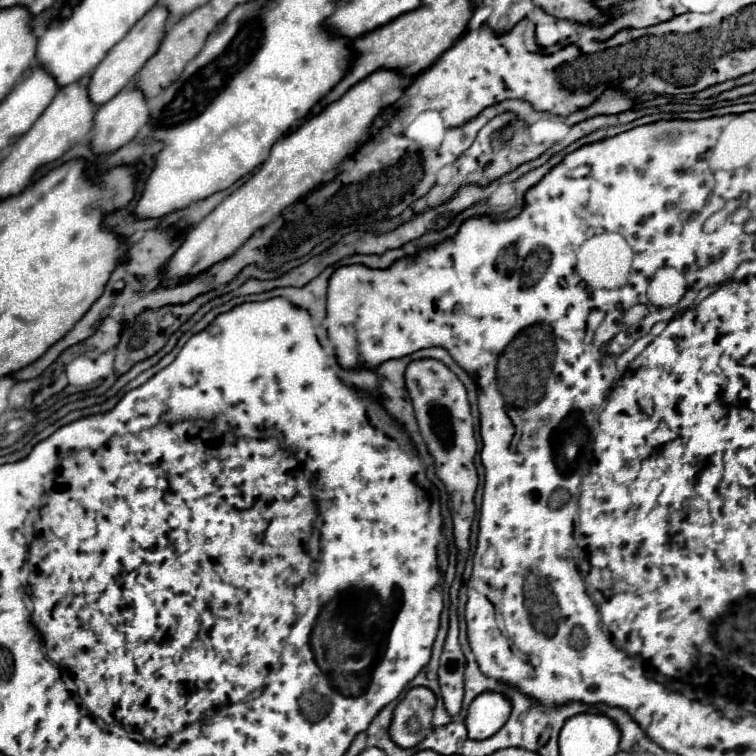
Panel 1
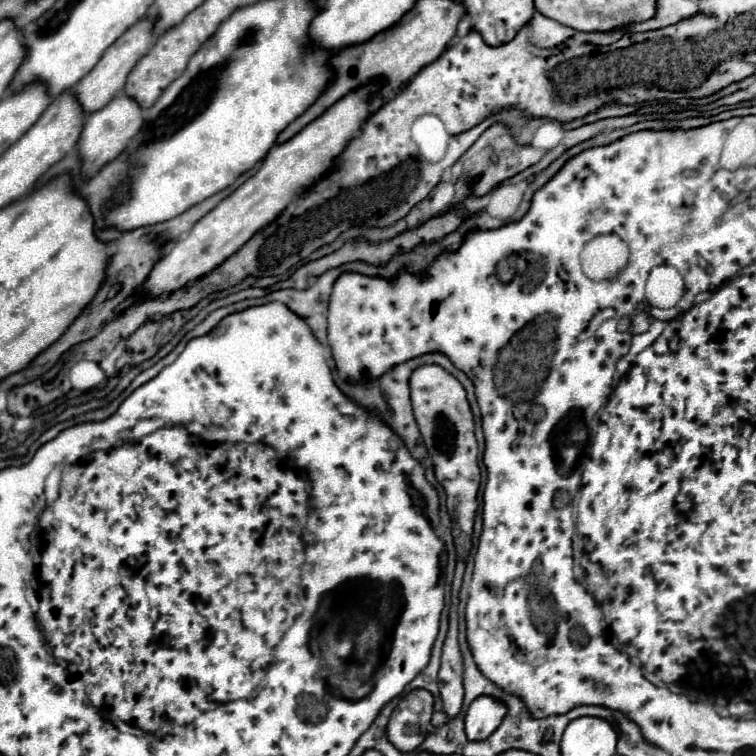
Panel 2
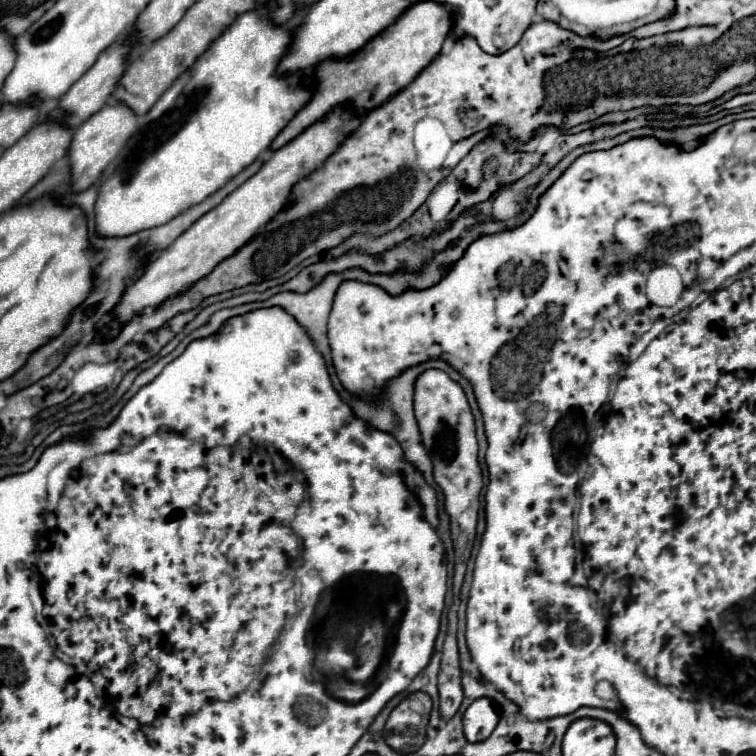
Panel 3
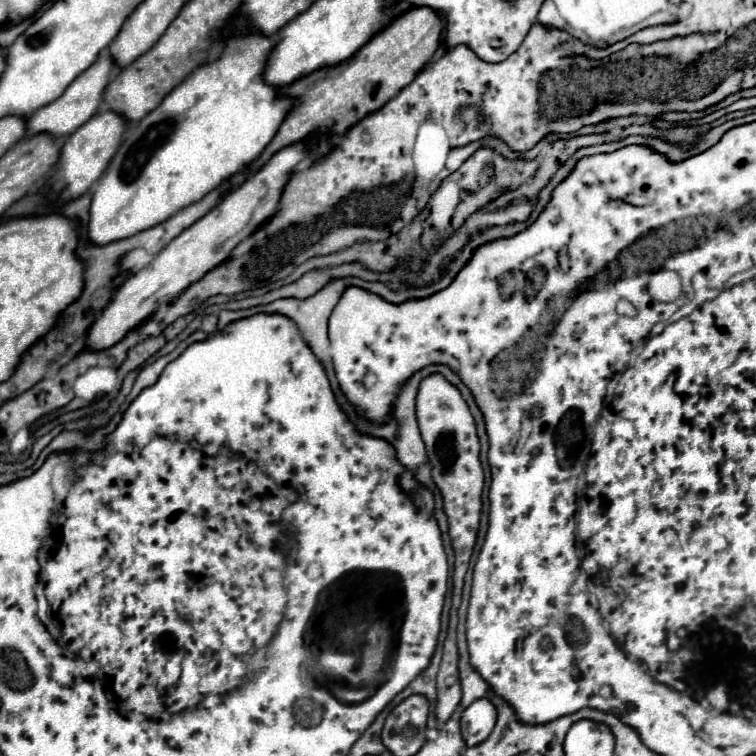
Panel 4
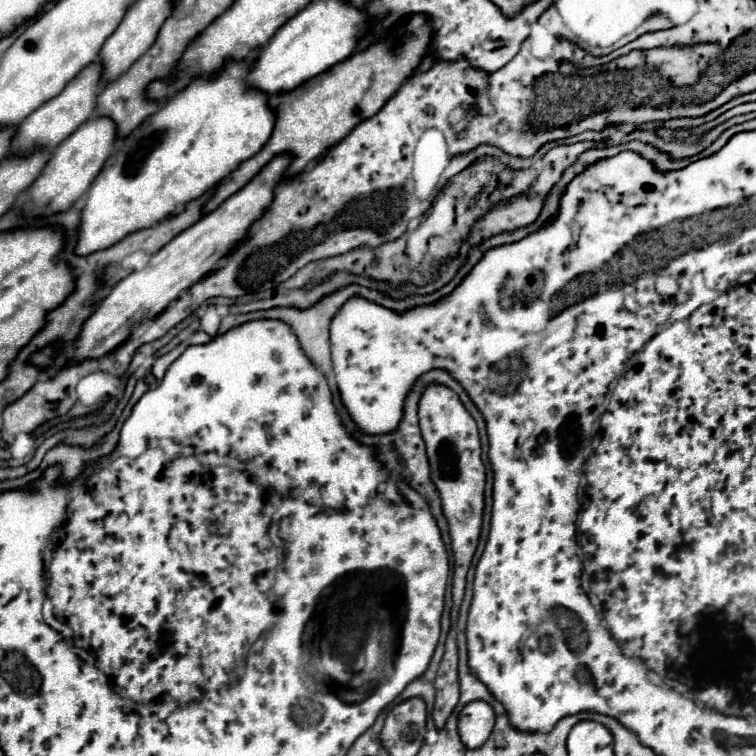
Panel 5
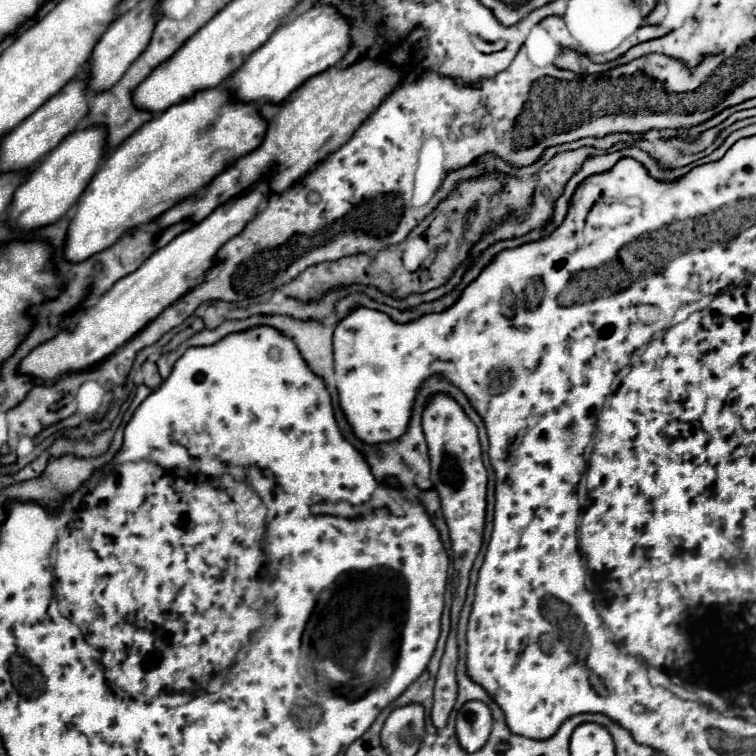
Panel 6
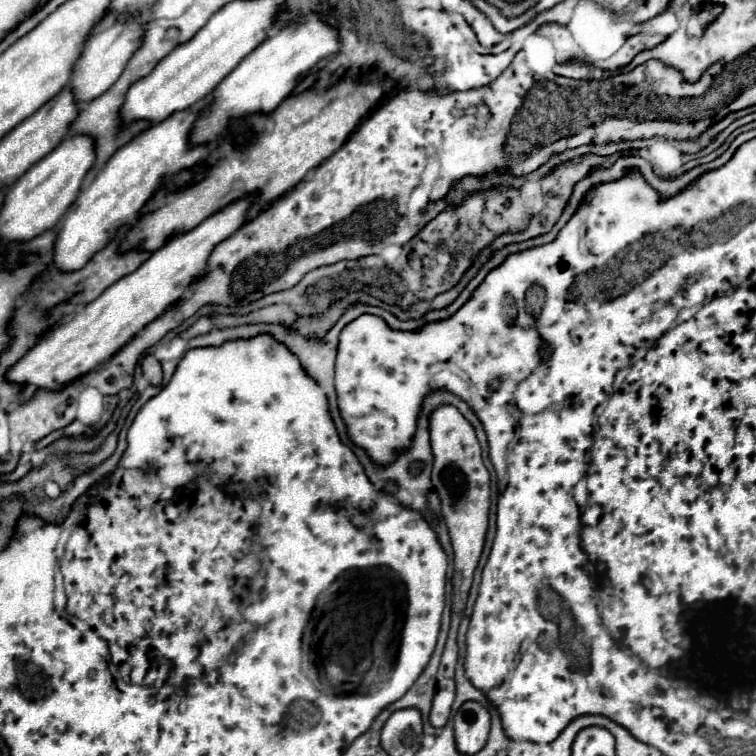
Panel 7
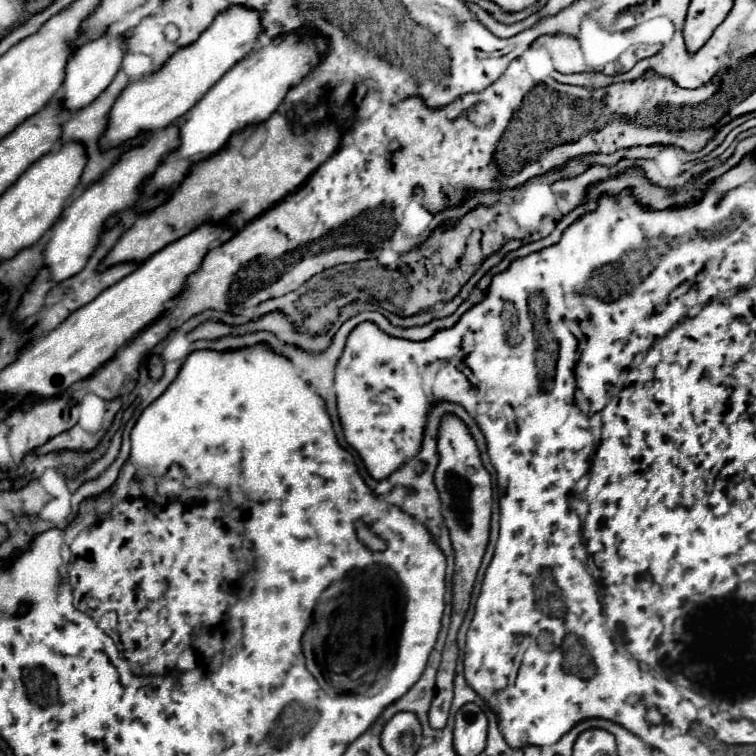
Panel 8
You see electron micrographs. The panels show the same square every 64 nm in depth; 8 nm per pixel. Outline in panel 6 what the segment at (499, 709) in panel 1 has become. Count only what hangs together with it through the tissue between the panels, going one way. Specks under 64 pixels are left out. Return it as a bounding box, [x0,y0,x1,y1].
[456,702,492,752]

